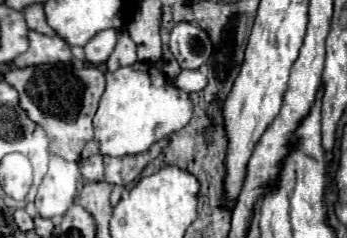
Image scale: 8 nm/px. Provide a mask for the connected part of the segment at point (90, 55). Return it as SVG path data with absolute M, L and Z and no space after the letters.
M113 28L97 32L83 48L87 62L91 62L91 64L107 62L107 58L111 56L111 52L115 48L115 42L117 42L117 32Z

